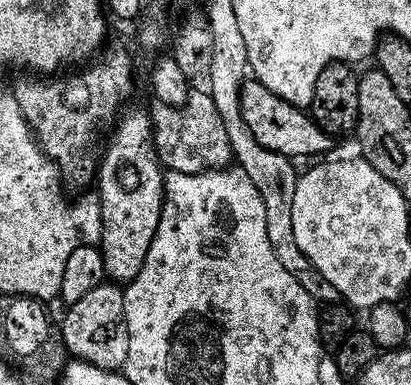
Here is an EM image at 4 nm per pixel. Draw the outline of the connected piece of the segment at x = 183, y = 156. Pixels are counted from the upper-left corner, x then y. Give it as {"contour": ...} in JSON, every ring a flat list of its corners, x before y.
{"contour":[[192,89,187,96,187,103,183,108,172,107,161,101,150,107,151,129,155,139,155,151,159,161,168,171,176,170,182,174,200,174,206,170,224,169,232,161,231,149,229,148,229,135,225,133,225,123,217,113,217,104,213,104,213,96,206,89]]}

